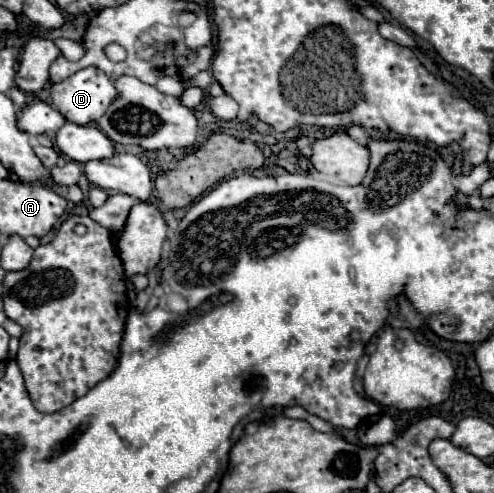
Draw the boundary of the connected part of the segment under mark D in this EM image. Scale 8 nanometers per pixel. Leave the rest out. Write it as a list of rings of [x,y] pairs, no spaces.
[[[90,66],[90,68],[78,70],[74,76],[68,76],[58,84],[52,84],[50,96],[54,106],[62,112],[62,116],[66,116],[66,120],[84,126],[84,124],[96,122],[108,110],[108,106],[116,98],[116,88],[114,88],[114,80],[110,80],[100,68]]]

